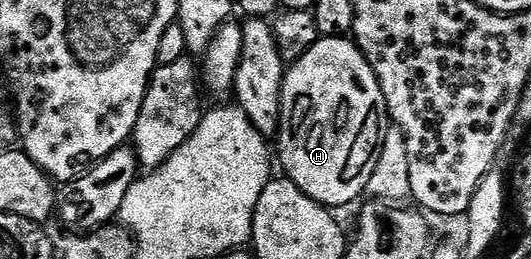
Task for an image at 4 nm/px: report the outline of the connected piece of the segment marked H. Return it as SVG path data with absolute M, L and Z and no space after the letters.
M328 46L331 46L328 50L312 52L286 71L283 80L286 129L281 134L283 143L279 154L277 150L277 162L301 192L323 206L336 208L368 193L385 141L383 121L386 123L389 115L381 84L358 46Z

